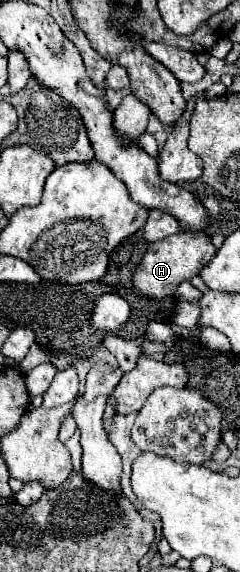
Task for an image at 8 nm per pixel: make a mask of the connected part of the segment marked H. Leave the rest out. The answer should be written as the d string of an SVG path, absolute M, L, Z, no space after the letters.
M179 230L177 234L171 234L159 242L153 242L143 260L139 262L139 266L135 268L133 274L133 286L149 296L149 298L165 298L165 296L173 296L177 292L177 286L183 280L191 280L193 276L197 276L215 256L215 246L211 244L211 238L205 232L191 232L191 230Z

